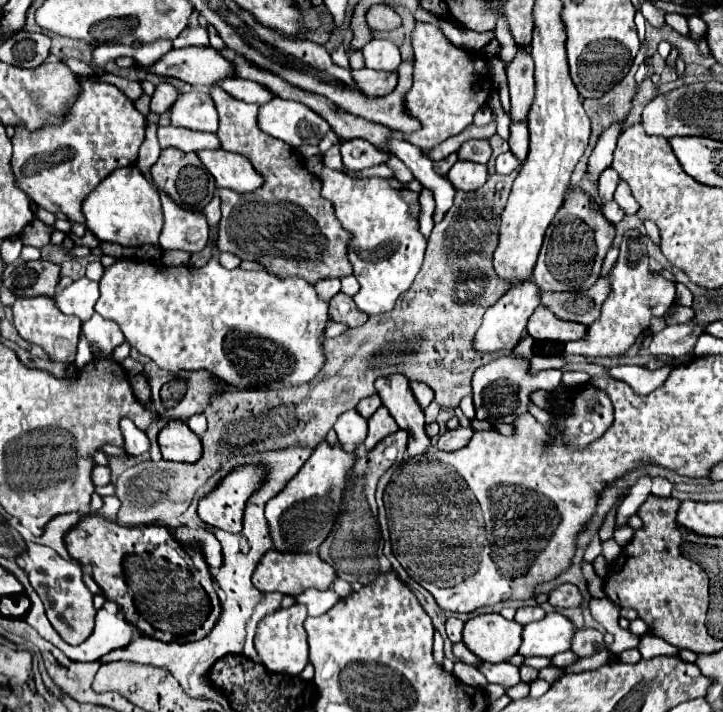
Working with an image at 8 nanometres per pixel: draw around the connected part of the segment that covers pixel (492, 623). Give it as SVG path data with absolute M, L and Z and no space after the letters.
M481 614L465 622L463 644L485 662L505 662L507 658L517 654L521 646L521 632L523 632L523 626L517 624L515 620L509 622L501 614Z

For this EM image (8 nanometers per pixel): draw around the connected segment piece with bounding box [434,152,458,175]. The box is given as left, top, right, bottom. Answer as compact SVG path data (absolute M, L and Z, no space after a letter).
M454 152L453 154L450 154L445 159L434 163L434 170L439 175L447 175L450 168L455 164L455 162L458 161L457 152Z

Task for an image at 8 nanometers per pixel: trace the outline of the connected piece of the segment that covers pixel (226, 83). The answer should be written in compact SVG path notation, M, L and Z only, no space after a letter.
M233 78L233 80L221 80L221 84L217 84L219 88L223 88L225 92L229 92L231 96L235 96L237 100L249 102L249 104L265 104L273 98L273 94L269 94L261 84L251 82L251 80L241 80L241 78Z

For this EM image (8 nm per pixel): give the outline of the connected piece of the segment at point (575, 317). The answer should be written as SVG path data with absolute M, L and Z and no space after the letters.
M613 246L607 252L603 262L601 278L589 290L573 290L573 292L541 292L541 306L549 308L557 318L577 324L593 324L601 314L601 304L609 294L609 270L617 260L619 248Z

